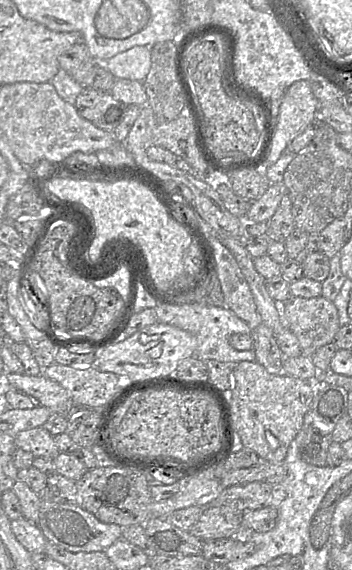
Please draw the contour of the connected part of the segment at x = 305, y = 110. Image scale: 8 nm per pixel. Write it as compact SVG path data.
M307 80L290 85L282 98L275 134L268 159L263 168L273 165L294 138L314 121L320 109L320 102Z

